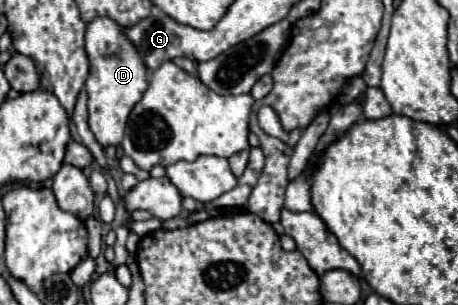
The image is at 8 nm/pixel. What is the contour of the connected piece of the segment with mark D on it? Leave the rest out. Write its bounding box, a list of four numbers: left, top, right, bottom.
[85,18,147,148]

